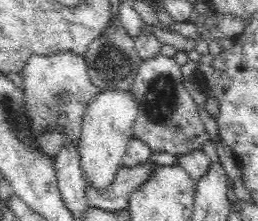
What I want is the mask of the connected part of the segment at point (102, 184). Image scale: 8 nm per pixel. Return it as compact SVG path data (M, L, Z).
M131 89L99 90L90 98L83 115L82 133L78 139L80 148L81 175L84 175L85 187L104 191L115 179L131 136L132 126L138 113L138 102L134 100Z

